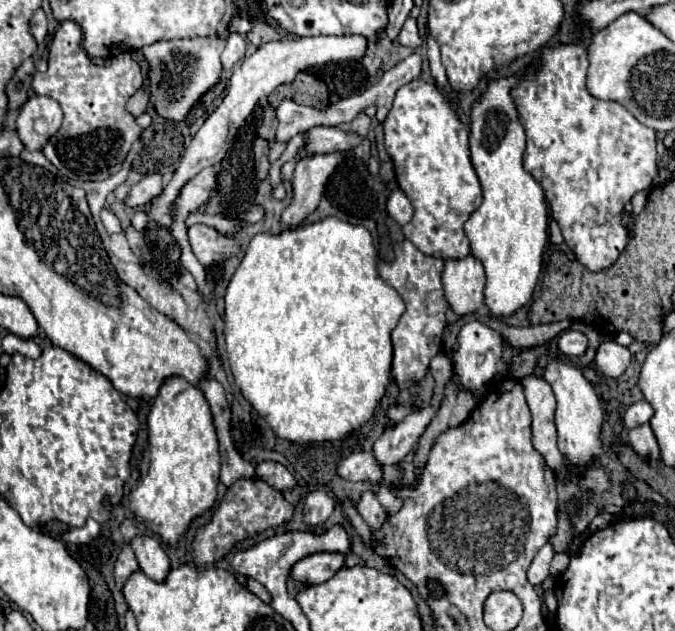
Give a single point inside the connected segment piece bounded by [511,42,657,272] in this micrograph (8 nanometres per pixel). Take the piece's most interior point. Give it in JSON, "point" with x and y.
{"point":[590,156]}

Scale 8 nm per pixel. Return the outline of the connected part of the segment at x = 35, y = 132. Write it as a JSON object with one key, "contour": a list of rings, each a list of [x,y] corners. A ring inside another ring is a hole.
{"contour":[[[31,94],[17,118],[19,140],[27,150],[43,150],[47,140],[59,130],[61,120],[61,106],[53,98]]]}

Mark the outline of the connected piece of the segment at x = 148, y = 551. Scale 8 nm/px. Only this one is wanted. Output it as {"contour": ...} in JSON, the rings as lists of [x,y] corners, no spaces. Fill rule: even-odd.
{"contour":[[[137,536],[131,542],[131,548],[135,550],[137,562],[141,566],[141,570],[145,572],[145,576],[149,576],[155,582],[163,582],[171,570],[171,562],[169,556],[165,552],[165,548],[161,546],[161,542],[157,542],[155,538],[149,536]]]}

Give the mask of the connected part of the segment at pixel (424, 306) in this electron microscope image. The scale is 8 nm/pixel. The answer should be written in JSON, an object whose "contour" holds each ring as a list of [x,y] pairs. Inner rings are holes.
{"contour":[[[409,240],[395,244],[395,260],[393,262],[379,262],[377,270],[379,276],[393,286],[407,310],[403,312],[399,324],[391,332],[393,340],[393,376],[395,380],[405,386],[411,380],[421,380],[429,370],[429,360],[441,352],[441,334],[445,328],[445,312],[449,310],[443,286],[441,286],[441,274],[443,274],[443,260],[427,256],[419,252]]]}

